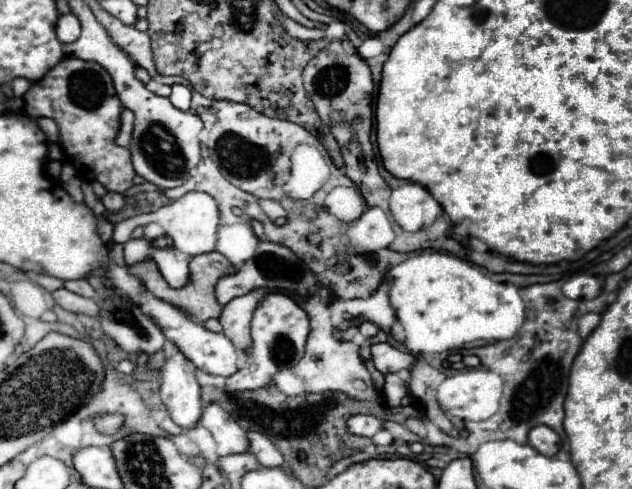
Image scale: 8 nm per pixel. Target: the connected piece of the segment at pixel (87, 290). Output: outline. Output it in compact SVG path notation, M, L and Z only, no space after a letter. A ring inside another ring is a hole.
M79 279L79 281L65 281L63 283L65 289L77 293L77 295L83 295L83 297L93 297L93 287L85 281L85 279Z

